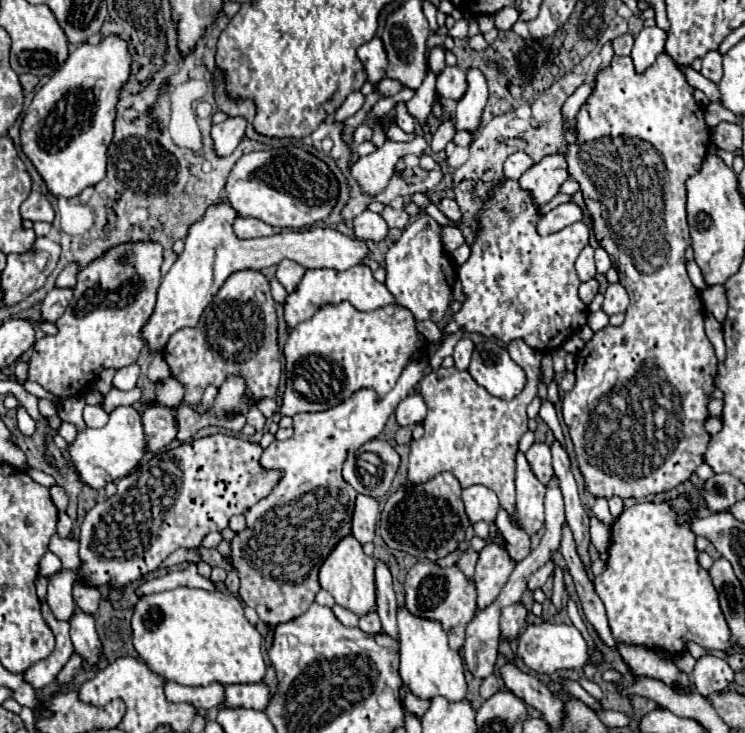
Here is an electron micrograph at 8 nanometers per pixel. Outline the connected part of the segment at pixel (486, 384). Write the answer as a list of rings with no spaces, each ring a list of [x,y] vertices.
[[[492,340],[474,348],[468,372],[482,388],[504,400],[514,398],[526,384],[524,370],[508,356],[504,346]]]

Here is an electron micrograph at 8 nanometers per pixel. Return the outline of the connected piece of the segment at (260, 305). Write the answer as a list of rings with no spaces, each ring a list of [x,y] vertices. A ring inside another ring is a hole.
[[[260,270],[234,272],[218,290],[212,304],[206,306],[200,322],[192,328],[178,330],[170,338],[164,350],[164,360],[168,362],[172,376],[186,386],[184,400],[192,406],[200,404],[204,388],[208,384],[220,386],[228,374],[242,374],[246,378],[246,384],[254,402],[268,396],[274,398],[278,390],[278,382],[280,382],[282,364],[280,364],[280,348],[278,348],[278,316],[276,316],[274,298],[270,292],[270,280]]]

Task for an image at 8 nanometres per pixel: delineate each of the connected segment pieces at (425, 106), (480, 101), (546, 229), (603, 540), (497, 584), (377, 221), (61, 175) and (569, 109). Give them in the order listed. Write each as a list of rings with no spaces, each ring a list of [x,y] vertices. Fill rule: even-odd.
[[[428,70],[428,74],[426,74],[426,80],[424,80],[424,84],[422,84],[422,86],[420,86],[420,88],[416,90],[414,98],[406,102],[406,108],[408,108],[408,112],[410,112],[410,114],[412,114],[414,118],[418,118],[418,120],[422,122],[424,130],[428,130],[428,126],[426,126],[426,116],[430,114],[430,110],[432,110],[432,104],[434,104],[436,80],[436,74]]]
[[[468,68],[468,90],[458,100],[456,108],[456,130],[474,132],[480,124],[482,110],[488,100],[488,84],[478,68]]]
[[[566,202],[566,204],[560,204],[542,216],[542,220],[538,222],[538,232],[542,236],[546,236],[546,234],[558,232],[574,222],[580,222],[580,220],[582,220],[582,208],[574,202]]]
[[[588,512],[588,514],[590,514],[590,540],[592,540],[594,548],[596,548],[600,554],[604,554],[606,548],[608,548],[608,544],[610,544],[610,528],[604,526],[604,524],[600,524],[600,522],[592,516],[592,512]]]
[[[490,544],[480,552],[476,564],[476,590],[478,590],[478,608],[486,608],[490,602],[496,600],[498,592],[510,578],[516,562],[510,558],[508,550],[498,544]]]
[[[364,210],[360,216],[354,218],[354,234],[360,240],[372,240],[372,242],[382,242],[388,236],[388,226],[384,218],[376,212]]]
[[[106,36],[98,44],[82,42],[72,50],[66,64],[36,92],[20,130],[22,150],[32,160],[54,196],[78,196],[86,186],[94,186],[106,176],[106,150],[114,138],[116,104],[120,90],[130,78],[130,68],[132,56],[128,52],[128,44],[120,36]]]
[[[582,84],[582,86],[566,100],[566,104],[564,104],[564,108],[562,108],[562,114],[564,114],[566,126],[568,126],[570,130],[574,130],[574,118],[576,118],[580,106],[586,102],[586,98],[590,96],[592,90],[594,90],[594,84]]]

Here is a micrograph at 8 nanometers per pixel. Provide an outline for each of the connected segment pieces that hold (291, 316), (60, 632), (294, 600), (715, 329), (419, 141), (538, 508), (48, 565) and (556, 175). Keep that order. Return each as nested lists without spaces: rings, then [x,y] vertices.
[[[366,264],[352,266],[352,268],[344,270],[344,272],[326,270],[326,268],[306,270],[306,274],[304,274],[300,286],[298,286],[298,290],[288,296],[286,306],[284,306],[288,328],[294,328],[296,324],[308,320],[320,306],[330,304],[330,302],[338,302],[338,300],[352,302],[352,306],[356,310],[376,310],[380,306],[386,306],[386,304],[392,304],[394,302],[392,294],[386,290],[386,286],[382,282],[378,282],[372,276],[372,270]]]
[[[42,600],[42,616],[56,636],[56,648],[46,660],[30,666],[30,670],[24,672],[26,682],[30,682],[30,686],[34,686],[34,688],[44,688],[46,684],[50,684],[56,678],[56,674],[62,670],[62,666],[68,662],[70,654],[74,652],[74,646],[72,646],[70,634],[68,634],[68,630],[70,630],[68,622],[54,618],[50,606],[44,600]]]
[[[426,342],[420,350],[416,350],[410,356],[410,362],[402,370],[396,386],[384,394],[378,396],[370,388],[356,390],[346,402],[340,402],[338,406],[332,406],[324,412],[304,412],[294,416],[294,438],[278,442],[274,440],[262,454],[260,464],[264,468],[280,468],[284,472],[278,486],[272,490],[270,496],[260,500],[256,506],[252,506],[246,512],[246,524],[248,528],[240,532],[232,540],[232,564],[240,572],[240,598],[258,612],[260,620],[264,620],[268,626],[278,626],[282,622],[290,622],[298,616],[302,616],[310,604],[314,602],[316,592],[320,590],[318,584],[318,568],[322,566],[324,558],[330,554],[330,550],[336,546],[336,542],[350,534],[350,522],[352,522],[352,506],[356,500],[356,490],[344,482],[342,478],[342,464],[346,460],[346,454],[350,450],[358,450],[364,442],[376,438],[382,434],[388,418],[394,414],[398,402],[402,402],[406,396],[414,392],[416,382],[424,376],[424,370],[430,364],[432,354],[442,346],[442,342]]]
[[[706,312],[706,336],[716,350],[716,358],[720,362],[724,362],[726,360],[726,346],[724,346],[724,338],[722,338],[722,326],[710,312]]]
[[[416,136],[412,142],[392,142],[386,140],[382,148],[378,148],[374,154],[362,156],[352,166],[352,176],[360,184],[362,192],[366,194],[378,194],[386,188],[392,170],[400,158],[406,154],[420,156],[428,148],[428,142],[424,136]]]
[[[522,452],[516,454],[516,516],[518,526],[534,534],[544,524],[546,486],[534,476]]]
[[[46,552],[42,562],[40,562],[40,576],[50,576],[50,574],[58,572],[60,568],[62,568],[60,558],[56,554],[52,554],[52,552]]]
[[[554,152],[544,156],[538,164],[536,164],[536,198],[534,202],[538,206],[544,206],[546,202],[550,202],[562,182],[568,178],[568,162],[566,162],[566,152]]]

